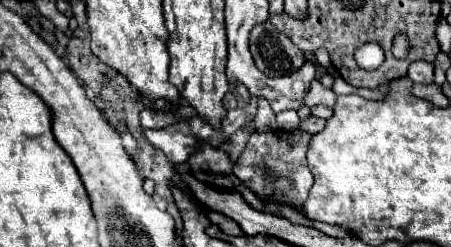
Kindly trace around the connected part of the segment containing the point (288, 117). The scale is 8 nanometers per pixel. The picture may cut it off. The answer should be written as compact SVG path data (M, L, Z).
M285 111L285 113L277 113L277 123L281 131L295 131L299 129L299 117L295 111Z

